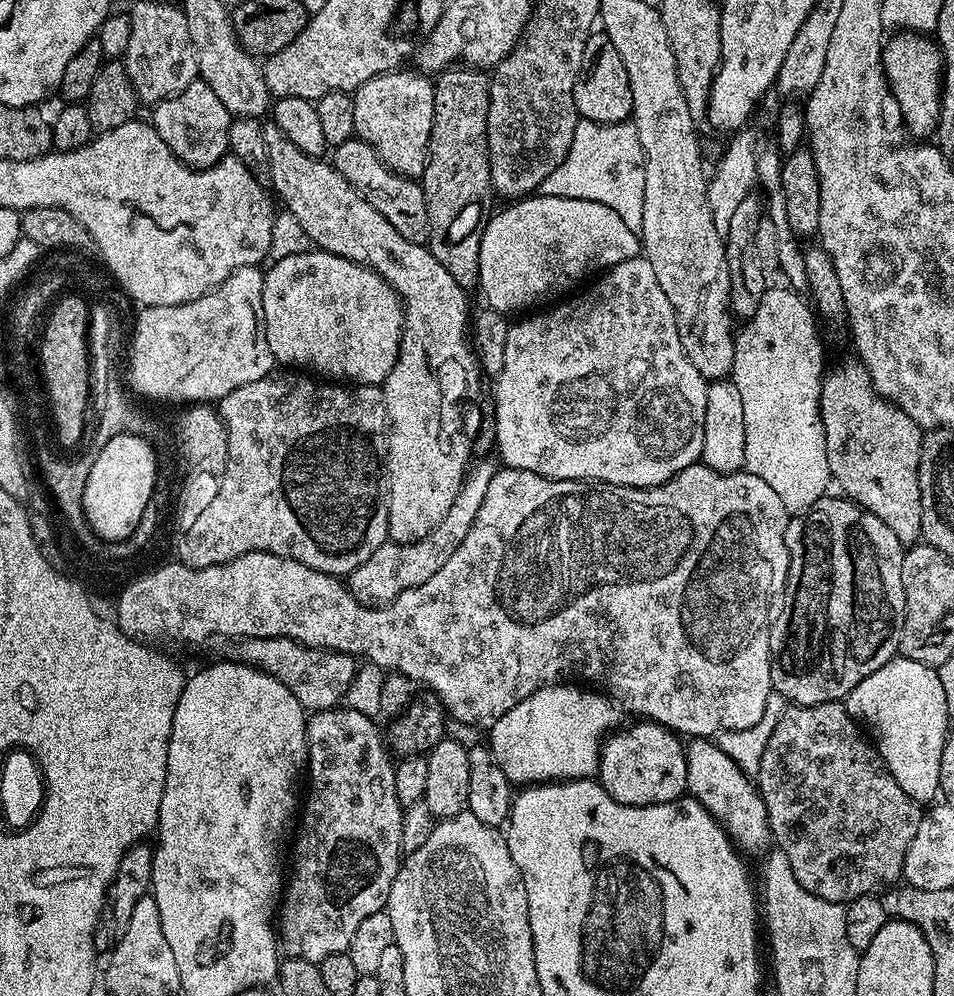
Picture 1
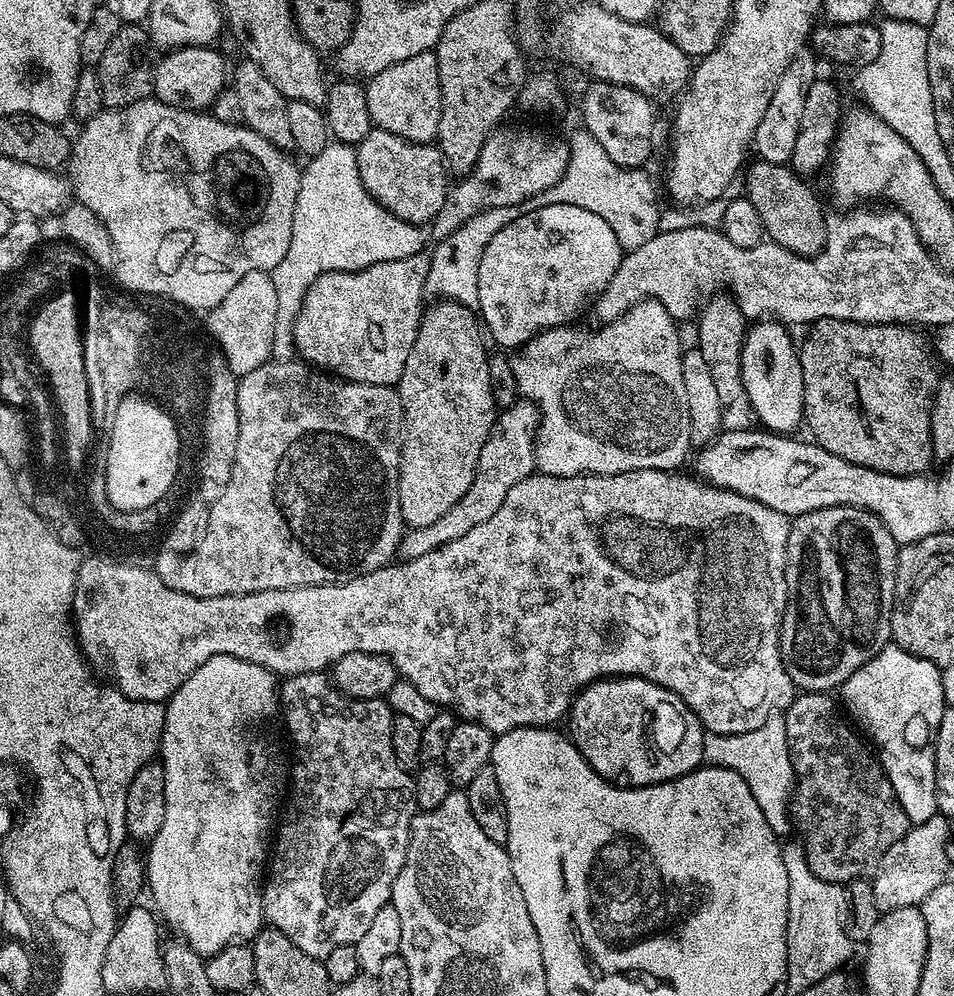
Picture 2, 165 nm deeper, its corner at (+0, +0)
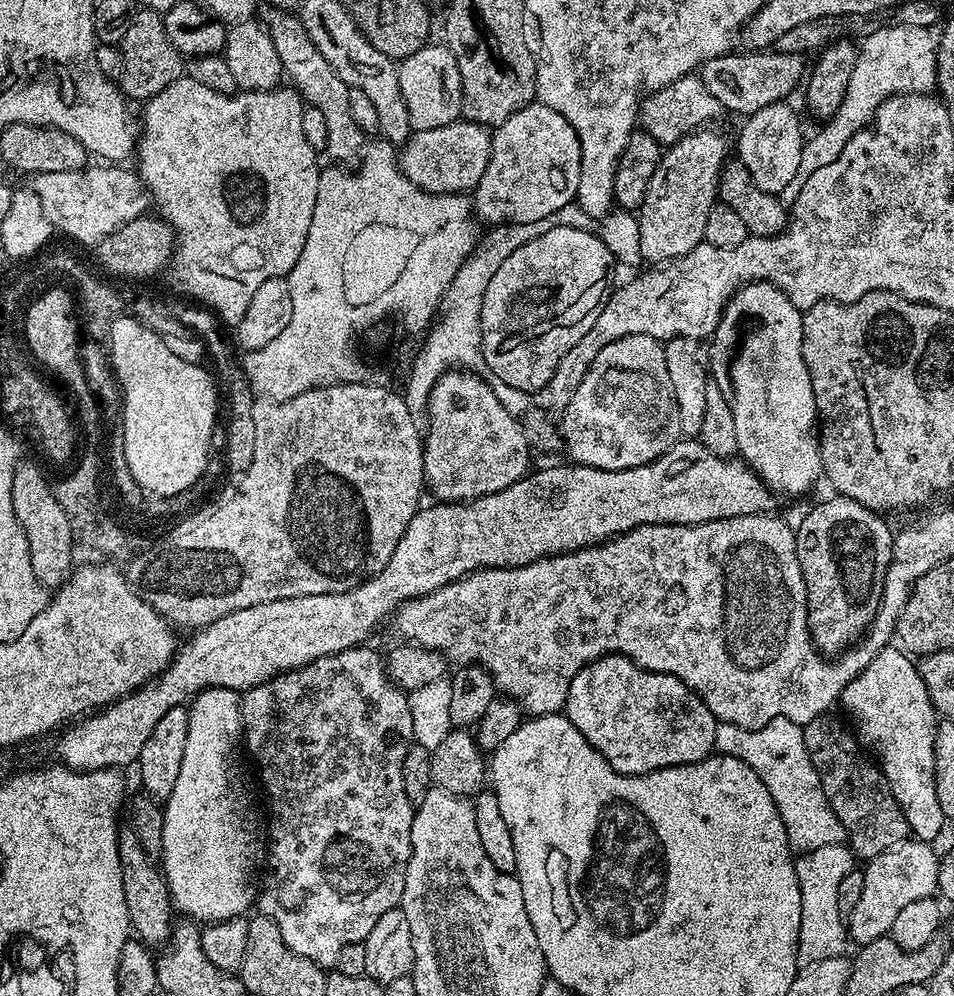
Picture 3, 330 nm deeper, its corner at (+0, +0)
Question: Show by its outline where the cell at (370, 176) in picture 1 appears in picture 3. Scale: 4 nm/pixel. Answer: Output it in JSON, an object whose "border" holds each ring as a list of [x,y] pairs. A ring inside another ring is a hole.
{"border":[[[461,118],[434,130],[413,131],[399,149],[398,163],[404,177],[424,192],[435,196],[468,194],[482,178],[491,149],[492,132],[485,125]]]}

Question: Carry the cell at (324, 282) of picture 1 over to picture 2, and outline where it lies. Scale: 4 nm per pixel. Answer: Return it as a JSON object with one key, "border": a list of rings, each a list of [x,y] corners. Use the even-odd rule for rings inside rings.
{"border":[[[423,251],[394,262],[378,262],[374,266],[359,268],[356,272],[322,274],[309,286],[292,326],[292,342],[299,359],[317,369],[327,370],[342,380],[399,385],[402,370],[406,370],[406,358],[410,358],[414,338],[420,329],[420,317],[426,311],[424,283],[431,261],[431,255]]]}

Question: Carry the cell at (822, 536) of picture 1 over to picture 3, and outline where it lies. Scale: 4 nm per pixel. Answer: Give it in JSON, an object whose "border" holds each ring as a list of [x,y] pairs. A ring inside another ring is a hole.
{"border":[[[846,496],[833,497],[814,505],[795,529],[796,553],[806,582],[808,629],[817,652],[828,658],[848,651],[872,627],[882,602],[894,539],[883,515]]]}

